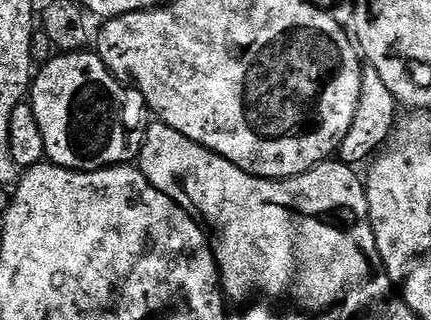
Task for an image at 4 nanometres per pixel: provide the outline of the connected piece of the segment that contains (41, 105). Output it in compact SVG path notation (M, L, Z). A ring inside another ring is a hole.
M94 50L54 54L54 57L52 57L51 60L39 70L39 72L37 69L36 75L33 77L30 85L28 103L36 114L36 122L40 122L40 134L44 138L44 150L46 151L45 159L51 164L55 164L61 168L67 168L73 172L99 172L101 168L112 168L125 165L127 163L126 124L122 121L122 88L124 89L123 81L111 74L108 70L108 66L104 66L104 62L98 56L97 51Z

